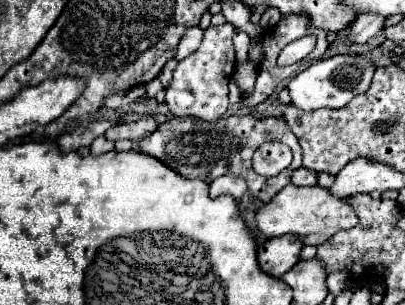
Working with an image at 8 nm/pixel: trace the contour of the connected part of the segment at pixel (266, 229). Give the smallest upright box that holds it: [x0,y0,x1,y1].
[256,185,360,245]

